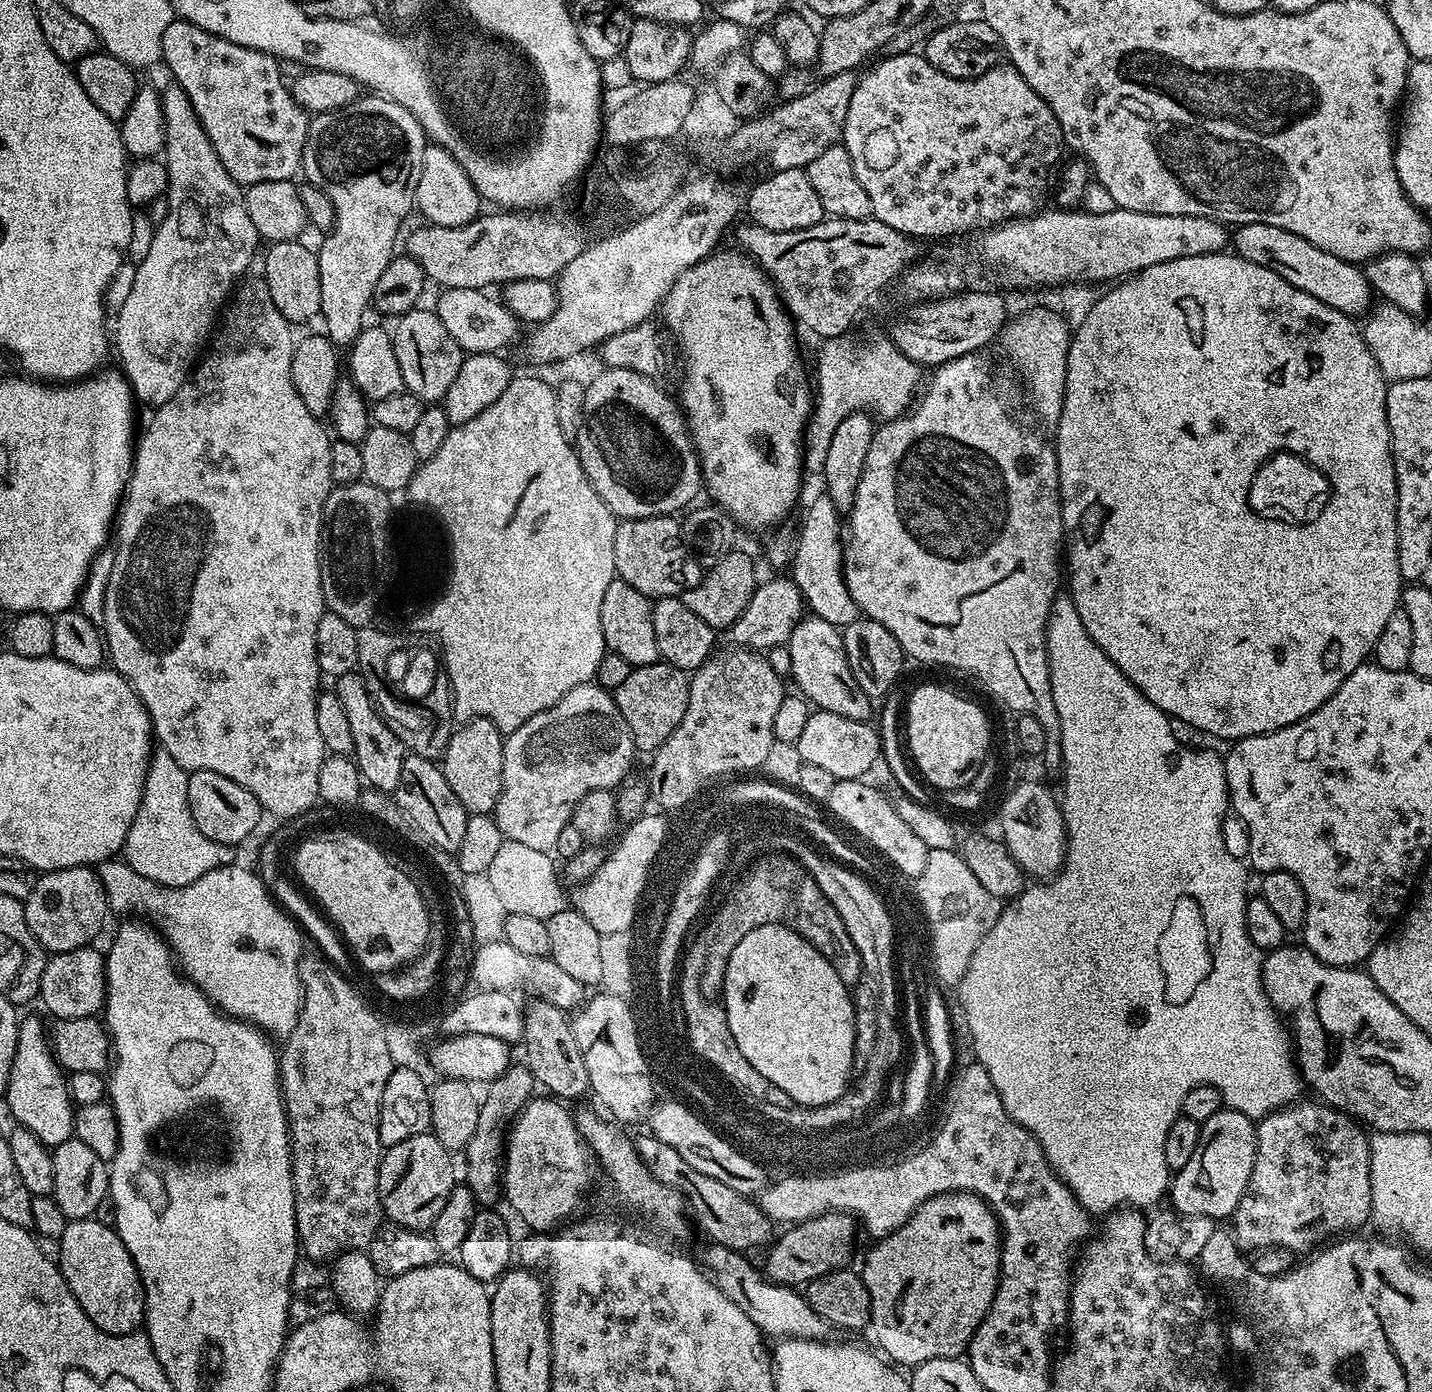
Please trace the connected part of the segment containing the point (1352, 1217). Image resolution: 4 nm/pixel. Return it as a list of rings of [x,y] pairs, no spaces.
[[[1293,1102],[1286,1108],[1279,1108],[1277,1112],[1272,1112],[1268,1116],[1262,1117],[1256,1124],[1254,1170],[1250,1174],[1250,1182],[1242,1194],[1242,1202],[1238,1202],[1234,1213],[1234,1221],[1236,1220],[1234,1239],[1237,1249],[1243,1250],[1245,1253],[1255,1253],[1257,1250],[1263,1249],[1265,1245],[1287,1248],[1293,1254],[1299,1254],[1299,1252],[1304,1251],[1304,1253],[1307,1253],[1309,1250],[1315,1249],[1321,1242],[1327,1241],[1337,1234],[1347,1233],[1344,1232],[1347,1228],[1360,1228],[1364,1223],[1366,1225],[1369,1223],[1372,1215],[1372,1145],[1369,1133],[1357,1121],[1353,1120],[1351,1116],[1347,1116],[1344,1112],[1339,1112],[1336,1108],[1330,1108],[1323,1102],[1315,1102],[1316,1104],[1304,1103]]]

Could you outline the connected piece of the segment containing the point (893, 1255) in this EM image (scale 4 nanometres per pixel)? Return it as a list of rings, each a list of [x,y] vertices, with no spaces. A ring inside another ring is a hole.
[[[947,1192],[925,1202],[901,1228],[894,1230],[888,1236],[879,1237],[873,1244],[876,1245],[869,1250],[868,1257],[864,1260],[862,1275],[866,1290],[870,1294],[870,1302],[872,1303],[870,1332],[876,1335],[876,1340],[880,1343],[881,1349],[879,1348],[879,1351],[896,1366],[904,1366],[900,1364],[915,1366],[926,1362],[930,1358],[959,1357],[967,1349],[968,1345],[971,1344],[972,1336],[978,1330],[982,1318],[986,1318],[986,1314],[994,1302],[994,1294],[1000,1281],[1002,1229],[999,1220],[992,1213],[991,1206],[981,1196],[976,1196],[973,1192]]]

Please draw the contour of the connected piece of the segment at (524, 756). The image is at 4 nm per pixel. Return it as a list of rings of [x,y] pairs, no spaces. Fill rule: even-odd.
[[[595,682],[570,690],[570,694],[563,696],[553,708],[534,714],[534,718],[507,733],[502,762],[502,794],[494,813],[503,839],[551,853],[558,842],[558,834],[562,834],[571,821],[576,803],[594,790],[615,789],[625,779],[623,776],[632,764],[632,756],[632,731],[626,726],[626,718],[622,718],[613,693]]]

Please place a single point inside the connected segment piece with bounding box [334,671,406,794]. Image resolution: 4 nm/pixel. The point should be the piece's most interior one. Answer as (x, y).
(377, 751)

